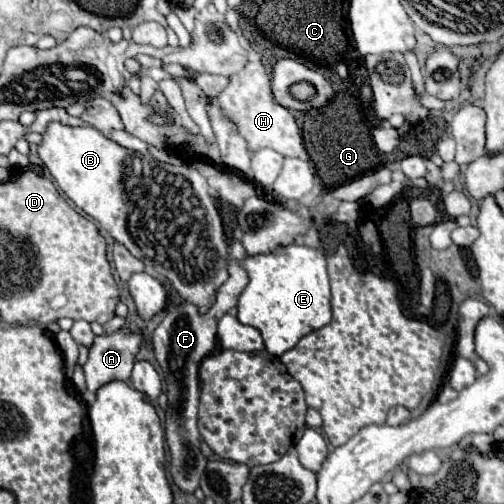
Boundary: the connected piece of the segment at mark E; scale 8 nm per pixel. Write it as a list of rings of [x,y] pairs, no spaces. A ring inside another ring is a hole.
[[[233,242],[231,256],[249,276],[245,290],[239,296],[237,318],[241,324],[253,326],[261,332],[269,354],[281,356],[295,348],[303,336],[331,322],[331,290],[323,252],[309,246],[289,244],[267,254],[249,256],[239,242]]]

